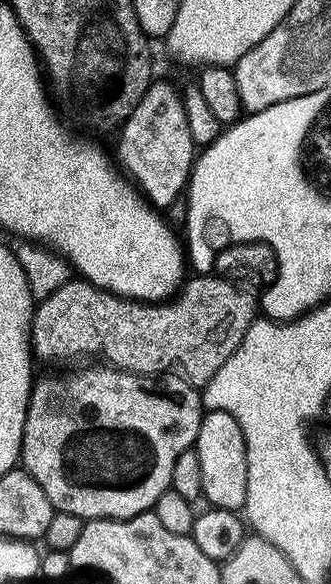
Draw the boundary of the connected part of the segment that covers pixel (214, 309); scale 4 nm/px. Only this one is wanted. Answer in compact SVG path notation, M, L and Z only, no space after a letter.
M195 275L194 279L187 279L171 298L161 302L122 298L92 285L86 279L71 278L50 297L39 301L34 309L31 322L33 355L42 360L70 360L101 354L104 357L101 359L115 369L143 376L179 372L185 382L195 388L203 388L236 350L248 328L255 325L255 316L258 316L258 300L253 291L246 292L216 275Z

